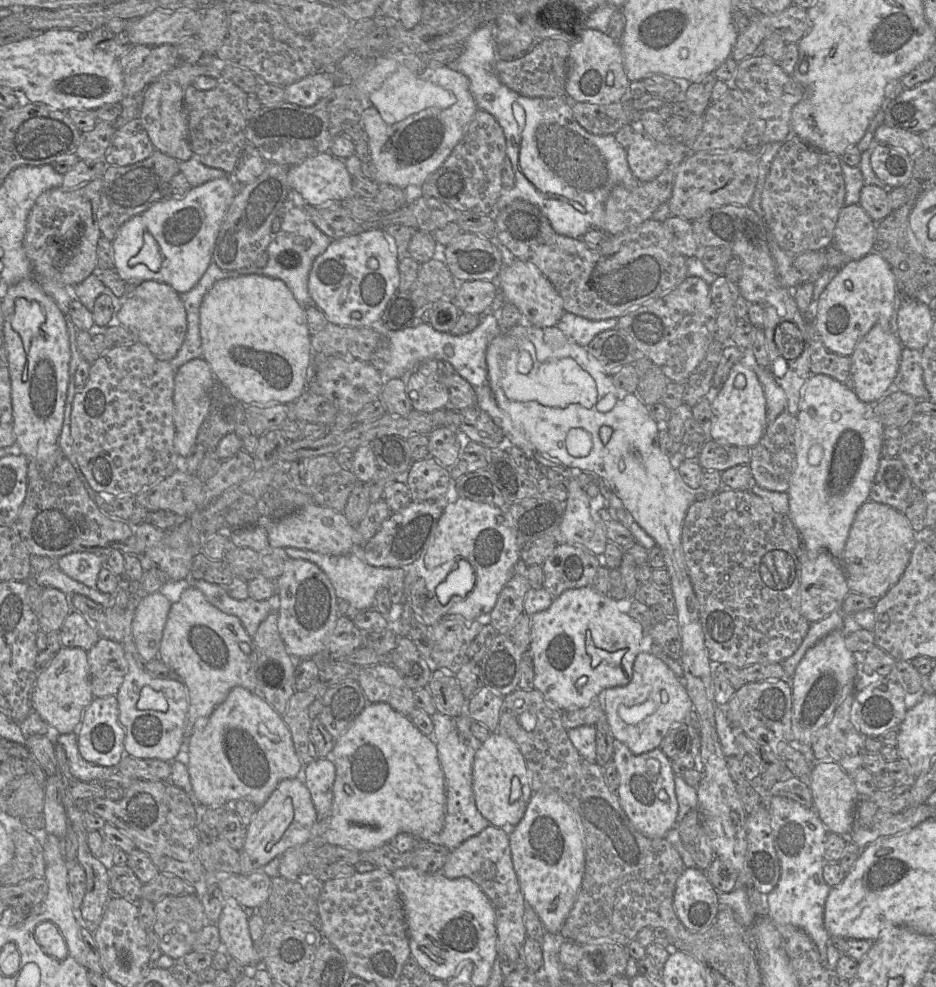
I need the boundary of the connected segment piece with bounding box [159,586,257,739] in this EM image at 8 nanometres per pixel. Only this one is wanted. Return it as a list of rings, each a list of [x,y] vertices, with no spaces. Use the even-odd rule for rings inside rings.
[[[194,586],[187,587],[178,602],[171,604],[159,649],[160,660],[173,670],[185,685],[188,695],[188,711],[185,720],[184,739],[194,732],[194,724],[199,718],[208,718],[222,703],[234,687],[240,686],[255,693],[255,648],[240,620],[226,614],[209,603],[202,592]]]

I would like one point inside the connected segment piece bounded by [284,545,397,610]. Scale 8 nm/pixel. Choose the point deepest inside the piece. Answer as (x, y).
(353, 579)

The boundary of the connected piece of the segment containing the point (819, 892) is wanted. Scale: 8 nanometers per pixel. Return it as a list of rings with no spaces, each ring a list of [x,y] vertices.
[[[774,796],[765,800],[765,806],[771,816],[773,844],[780,863],[777,884],[764,896],[767,915],[775,925],[791,925],[803,930],[816,945],[821,963],[827,966],[829,971],[835,971],[842,953],[832,945],[831,936],[824,926],[824,906],[831,889],[823,877],[823,850],[828,831],[813,808],[805,807],[791,799]]]

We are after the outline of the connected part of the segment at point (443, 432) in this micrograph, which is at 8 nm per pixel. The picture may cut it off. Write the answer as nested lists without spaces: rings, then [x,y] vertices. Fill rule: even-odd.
[[[442,427],[429,434],[429,455],[441,466],[451,469],[461,454],[457,431]]]

